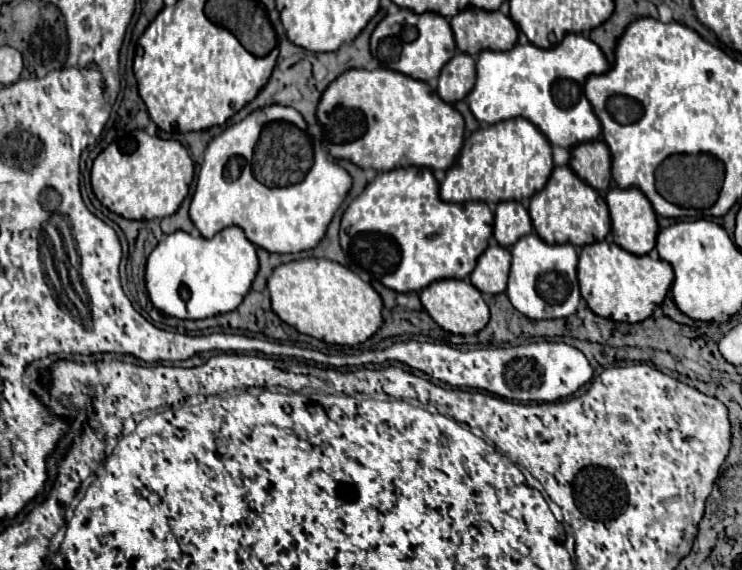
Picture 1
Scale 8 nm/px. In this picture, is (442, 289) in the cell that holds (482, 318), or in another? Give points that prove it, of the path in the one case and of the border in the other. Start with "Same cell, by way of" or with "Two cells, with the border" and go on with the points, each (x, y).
Same cell, by way of (461, 306)

